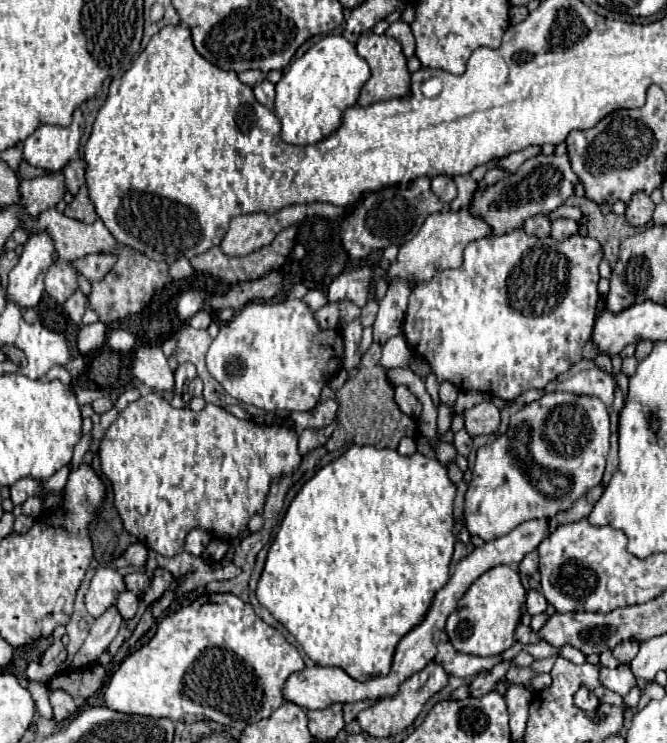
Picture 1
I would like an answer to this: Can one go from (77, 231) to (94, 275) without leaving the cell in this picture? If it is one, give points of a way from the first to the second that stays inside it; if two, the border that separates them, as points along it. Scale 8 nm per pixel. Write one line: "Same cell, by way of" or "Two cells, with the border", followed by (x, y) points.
Two cells, with the border (69, 263), (75, 261), (76, 259), (81, 259), (86, 255), (112, 254), (117, 256)

